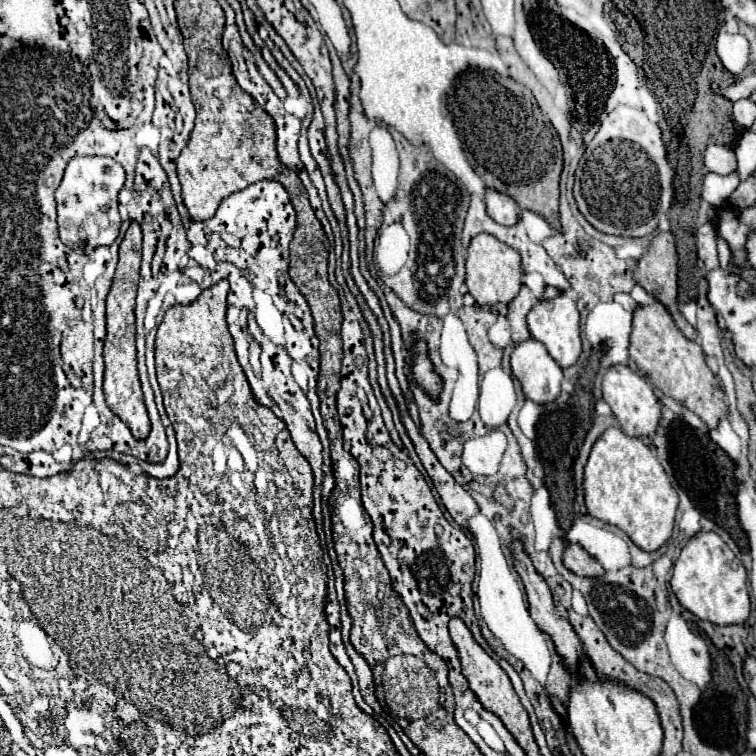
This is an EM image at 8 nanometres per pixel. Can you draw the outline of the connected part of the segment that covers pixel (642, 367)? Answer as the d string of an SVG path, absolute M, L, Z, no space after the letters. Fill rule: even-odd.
M653 302L635 310L629 356L639 372L649 378L657 390L677 400L679 404L685 404L685 408L695 412L709 426L709 430L717 428L719 420L727 418L729 412L723 402L723 388L715 374L707 368L701 346L679 332L671 314L661 302Z

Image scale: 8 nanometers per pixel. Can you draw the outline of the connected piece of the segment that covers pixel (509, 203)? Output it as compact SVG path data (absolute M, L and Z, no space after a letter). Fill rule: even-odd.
M487 190L485 194L485 204L487 204L487 214L503 224L503 226L515 226L519 222L519 206L511 196L499 194L497 190Z

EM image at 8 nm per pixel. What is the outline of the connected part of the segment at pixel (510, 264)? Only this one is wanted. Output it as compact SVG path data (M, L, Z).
M479 234L471 240L471 246L469 246L469 256L467 256L467 262L465 262L465 268L467 268L467 288L469 288L469 294L473 294L473 298L481 304L481 306L487 306L487 304L509 304L517 294L519 294L519 288L521 288L521 278L523 278L523 270L521 270L521 254L507 246L505 242L497 240L495 236L491 234Z

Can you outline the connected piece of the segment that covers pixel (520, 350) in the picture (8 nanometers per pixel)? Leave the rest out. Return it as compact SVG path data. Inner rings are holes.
M529 338L517 344L511 354L511 368L529 400L545 404L557 400L561 394L561 366L539 340Z

